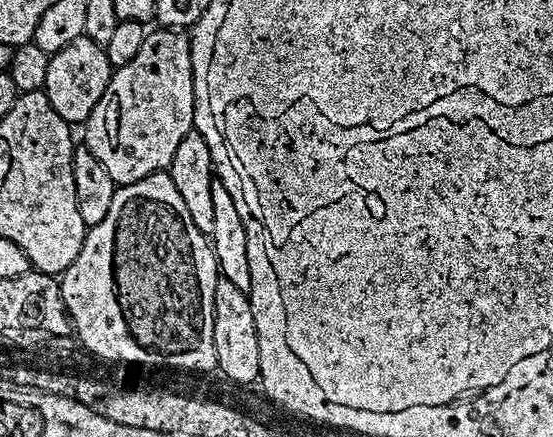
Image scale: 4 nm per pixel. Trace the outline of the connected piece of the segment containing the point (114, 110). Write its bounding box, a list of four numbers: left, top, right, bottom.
[83,29,194,186]

